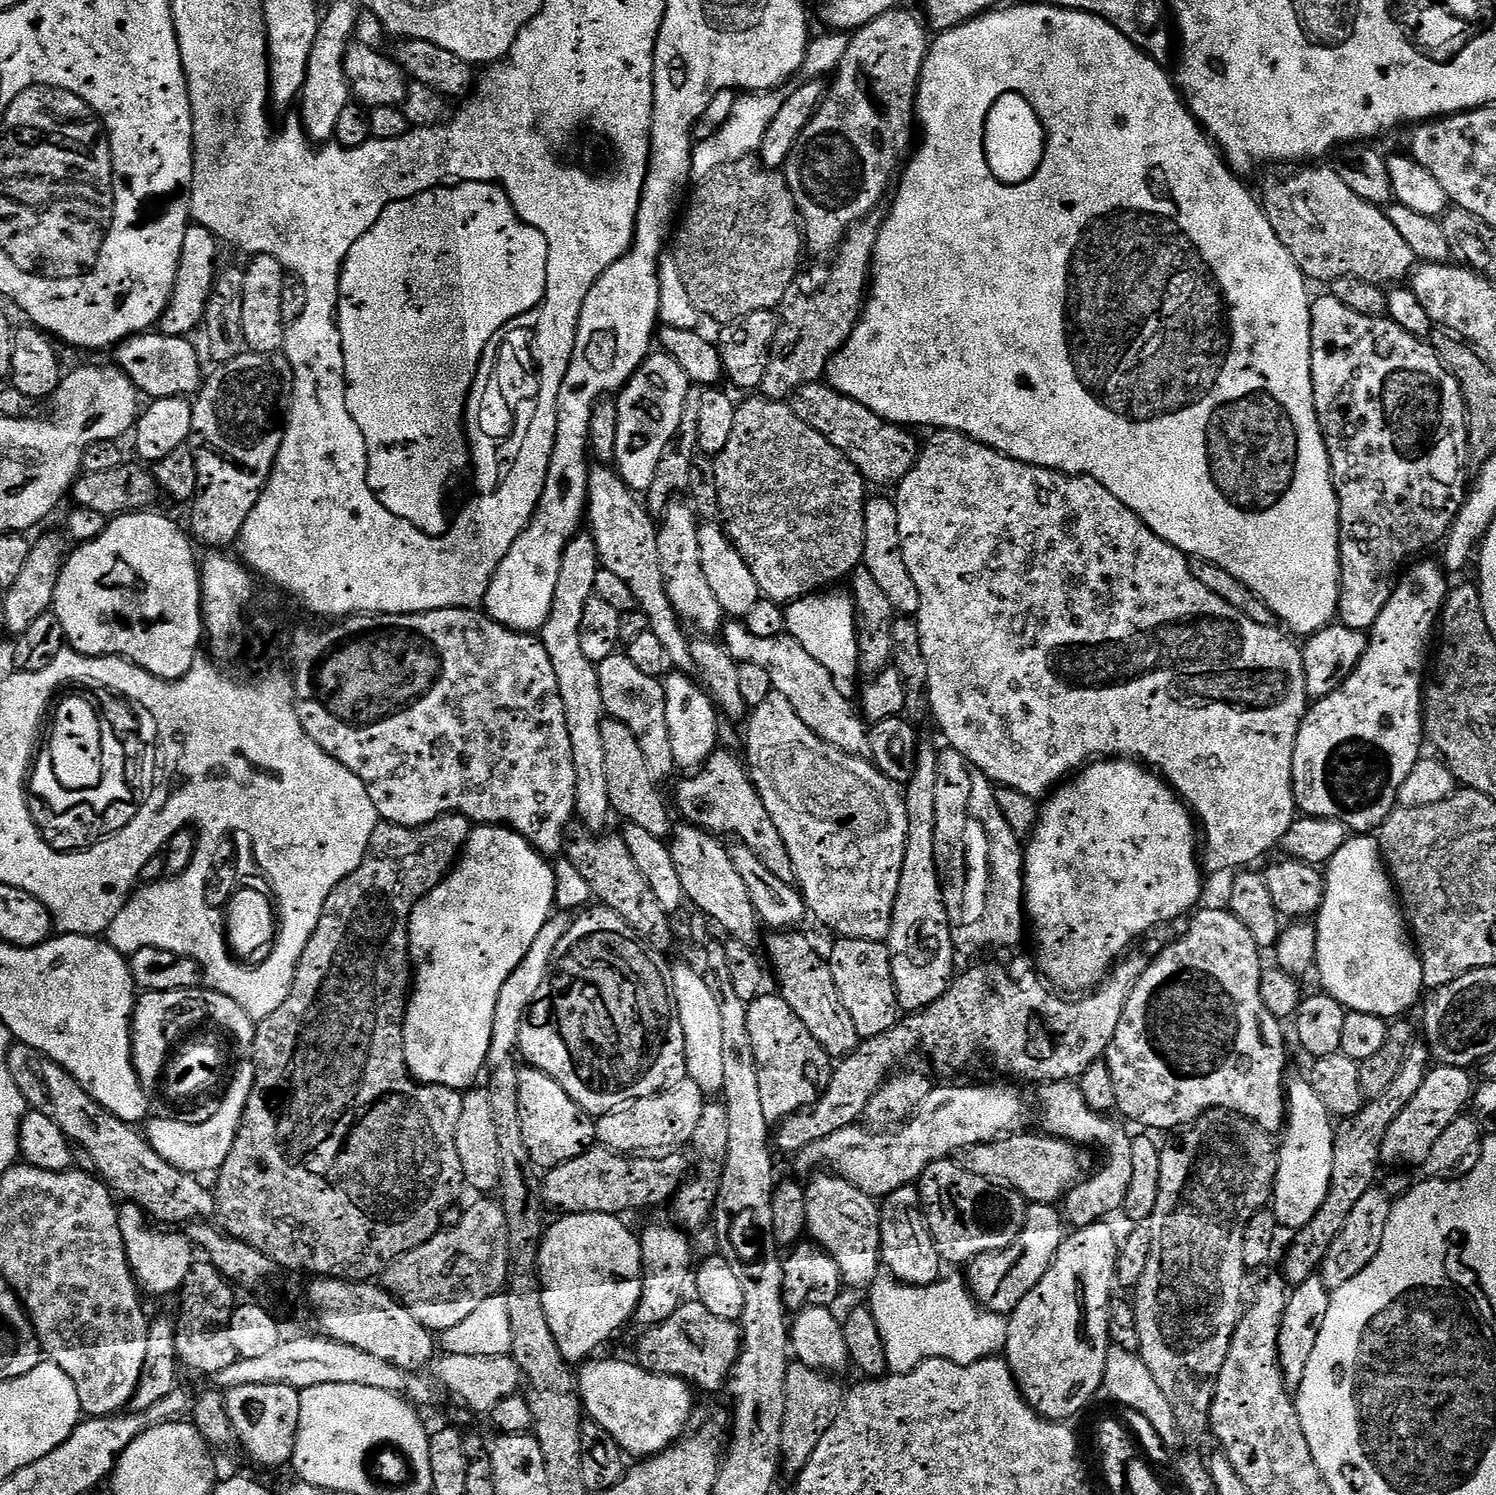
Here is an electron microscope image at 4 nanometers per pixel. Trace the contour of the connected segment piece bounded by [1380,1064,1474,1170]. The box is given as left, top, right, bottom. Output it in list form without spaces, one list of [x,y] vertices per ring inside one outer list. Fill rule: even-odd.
[[[1445,1064],[1429,1067],[1418,1094],[1414,1094],[1414,1098],[1406,1102],[1406,1110],[1402,1110],[1402,1114],[1398,1114],[1398,1118],[1394,1118],[1394,1122],[1390,1122],[1386,1130],[1380,1158],[1387,1167],[1389,1164],[1389,1169],[1413,1170],[1412,1168],[1418,1167],[1419,1164],[1420,1167],[1427,1165],[1434,1142],[1446,1131],[1450,1122],[1465,1115],[1466,1109],[1472,1103],[1472,1074],[1469,1069]]]

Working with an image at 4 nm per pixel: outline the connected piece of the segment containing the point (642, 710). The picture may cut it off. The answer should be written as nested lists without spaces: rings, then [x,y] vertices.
[[[617,654],[599,664],[598,686],[602,686],[605,713],[611,719],[630,726],[634,738],[638,738],[638,746],[646,757],[646,766],[650,766],[650,774],[657,778],[677,775],[674,749],[670,747],[670,726],[666,726],[666,694],[663,683],[650,678],[650,674],[642,674],[642,670],[637,670],[627,654]]]

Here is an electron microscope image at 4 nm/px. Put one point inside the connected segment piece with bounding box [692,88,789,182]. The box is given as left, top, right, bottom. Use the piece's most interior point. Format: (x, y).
(742, 134)

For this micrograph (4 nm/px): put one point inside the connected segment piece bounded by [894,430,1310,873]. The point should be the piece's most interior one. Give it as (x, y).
(1058, 629)

